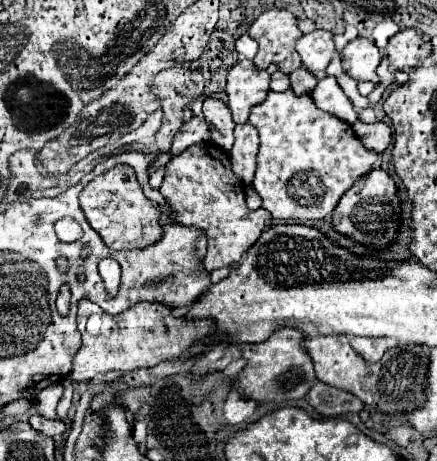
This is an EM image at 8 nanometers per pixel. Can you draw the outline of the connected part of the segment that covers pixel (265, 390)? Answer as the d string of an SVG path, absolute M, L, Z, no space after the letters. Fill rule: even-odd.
M294 328L274 330L272 338L260 344L242 344L242 358L246 360L246 366L232 378L234 388L240 392L244 400L254 402L284 402L284 400L298 400L308 394L312 384L316 382L312 360L302 348L304 334Z

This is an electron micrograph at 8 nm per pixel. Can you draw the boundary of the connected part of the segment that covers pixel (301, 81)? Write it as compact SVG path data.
M300 66L298 70L292 72L290 76L290 88L294 90L296 96L304 96L304 94L312 94L312 90L316 88L316 76L312 76L304 66Z

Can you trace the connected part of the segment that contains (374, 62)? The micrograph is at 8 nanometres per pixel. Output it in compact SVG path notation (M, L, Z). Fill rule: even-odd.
M356 38L342 50L342 68L356 80L370 80L378 84L376 68L380 64L380 50L368 38Z

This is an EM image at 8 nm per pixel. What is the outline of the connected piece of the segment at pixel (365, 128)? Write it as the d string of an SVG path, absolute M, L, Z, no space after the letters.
M358 120L352 128L354 134L360 138L360 142L364 142L364 146L376 154L382 154L392 144L392 130L384 122L364 124Z

